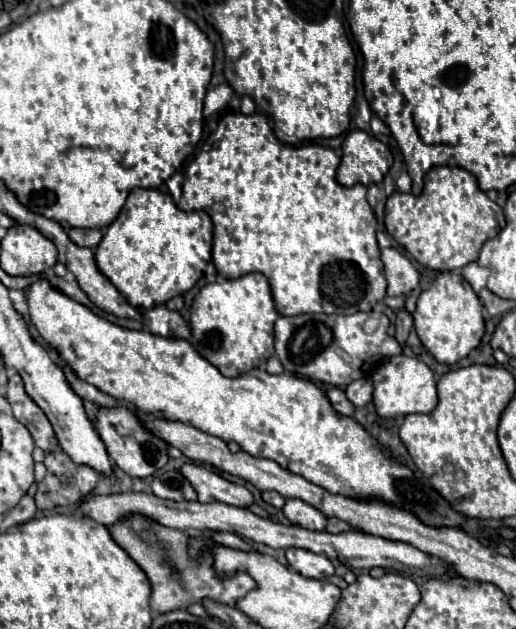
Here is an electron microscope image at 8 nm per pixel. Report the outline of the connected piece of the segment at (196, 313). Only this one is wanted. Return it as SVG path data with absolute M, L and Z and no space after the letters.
M252 272L246 276L240 276L236 280L224 280L206 284L194 298L194 304L190 308L190 344L208 360L212 362L224 376L242 376L252 368L264 370L264 364L270 356L274 356L274 322L278 318L270 284L264 274Z

